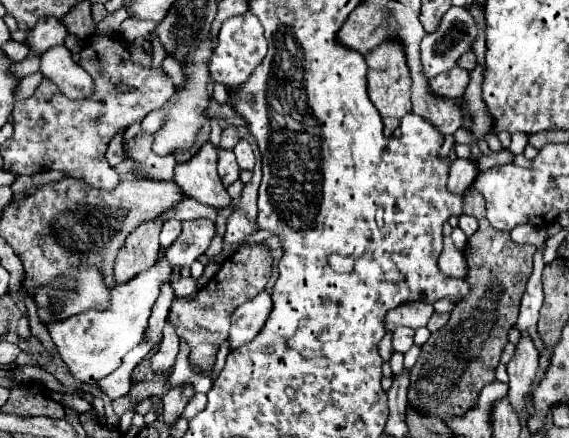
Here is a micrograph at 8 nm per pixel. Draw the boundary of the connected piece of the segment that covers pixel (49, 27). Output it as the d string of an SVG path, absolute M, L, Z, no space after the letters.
M43 17L43 21L37 21L37 25L29 31L25 37L25 45L29 45L29 55L41 55L49 47L63 45L67 37L67 27L61 23L61 19Z

